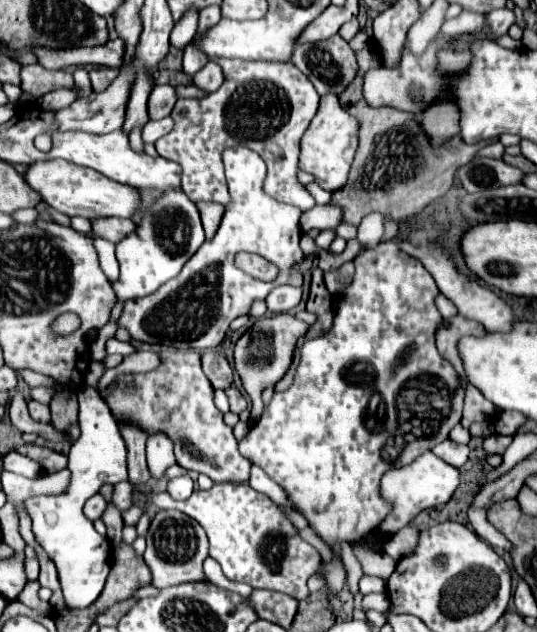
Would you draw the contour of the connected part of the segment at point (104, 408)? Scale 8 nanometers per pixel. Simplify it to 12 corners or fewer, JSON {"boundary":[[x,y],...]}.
{"boundary":[[80,389],[68,489],[36,495],[32,531],[68,607],[104,589],[112,543],[82,507],[128,479],[108,403]]}

